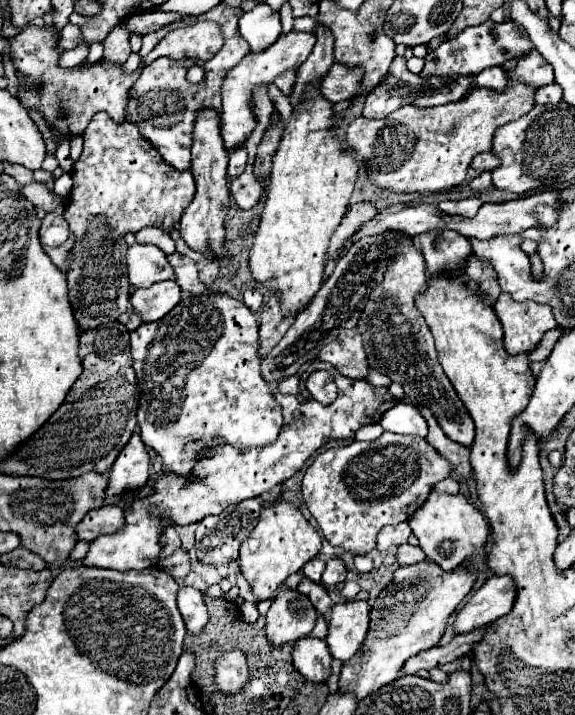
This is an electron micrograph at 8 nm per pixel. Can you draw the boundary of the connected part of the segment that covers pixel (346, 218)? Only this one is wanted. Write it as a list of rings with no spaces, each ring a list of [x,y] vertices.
[[[373,203],[353,205],[353,207],[343,215],[339,227],[335,229],[335,233],[333,233],[333,237],[331,237],[331,245],[329,245],[329,251],[327,251],[327,259],[331,259],[331,257],[335,257],[337,253],[341,253],[343,243],[345,243],[363,223],[367,223],[369,219],[373,219],[377,213],[379,213],[379,209],[377,209]]]

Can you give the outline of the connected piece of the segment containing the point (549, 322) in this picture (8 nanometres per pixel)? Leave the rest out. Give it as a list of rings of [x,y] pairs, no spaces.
[[[501,293],[493,307],[503,325],[505,349],[509,355],[531,353],[539,345],[545,331],[557,327],[549,305],[533,301],[517,303],[507,293]]]

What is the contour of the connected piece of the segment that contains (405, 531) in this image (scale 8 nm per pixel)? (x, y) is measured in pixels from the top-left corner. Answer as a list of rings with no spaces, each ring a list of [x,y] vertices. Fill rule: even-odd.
[[[407,523],[383,527],[381,533],[378,533],[377,536],[377,549],[389,551],[391,547],[399,547],[399,545],[407,543],[409,535],[411,535],[411,529],[409,529]]]

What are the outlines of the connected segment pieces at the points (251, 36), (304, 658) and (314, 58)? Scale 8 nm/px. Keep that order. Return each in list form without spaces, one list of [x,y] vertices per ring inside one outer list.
[[[257,3],[239,19],[239,33],[251,45],[251,51],[261,51],[273,45],[281,35],[279,13],[267,3]]]
[[[301,637],[293,645],[293,665],[313,683],[323,683],[331,675],[331,653],[323,639]]]
[[[317,21],[315,35],[317,35],[317,43],[315,43],[311,55],[307,57],[307,61],[297,71],[297,83],[295,83],[295,89],[289,97],[291,105],[301,103],[305,85],[311,83],[313,79],[323,77],[331,69],[331,65],[335,63],[335,59],[333,59],[333,35],[329,33],[329,29],[325,29],[325,25]]]

